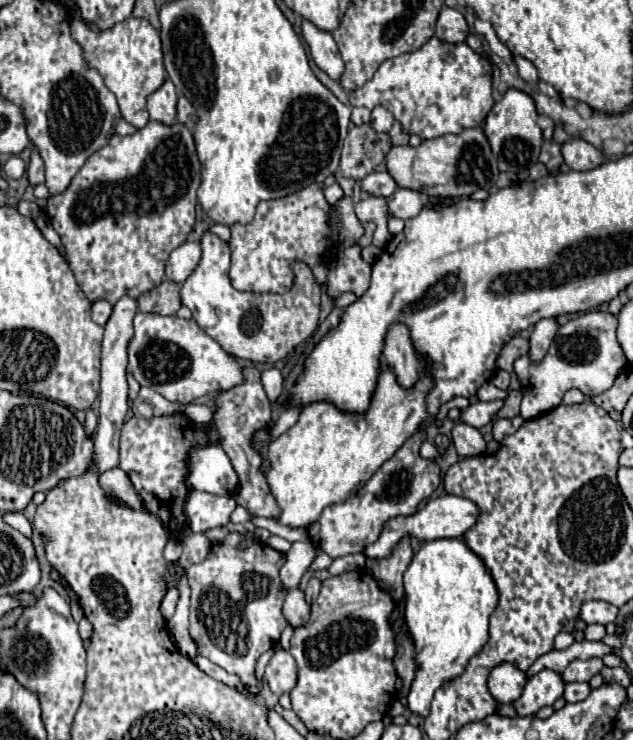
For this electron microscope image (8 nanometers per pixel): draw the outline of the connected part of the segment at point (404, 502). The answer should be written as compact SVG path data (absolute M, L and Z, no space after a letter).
M426 433L412 435L396 453L390 457L372 477L370 481L350 499L342 503L328 505L320 519L320 541L318 547L324 549L330 557L342 557L348 553L362 553L364 547L376 543L382 533L384 523L394 517L414 515L418 505L426 501L440 485L440 467L432 459L420 457L420 445L426 439Z

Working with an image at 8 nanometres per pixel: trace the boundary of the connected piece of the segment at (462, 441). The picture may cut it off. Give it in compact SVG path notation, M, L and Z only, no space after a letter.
M460 421L454 423L452 441L454 441L454 447L460 457L486 453L486 441L482 439L480 431L468 423L460 423Z

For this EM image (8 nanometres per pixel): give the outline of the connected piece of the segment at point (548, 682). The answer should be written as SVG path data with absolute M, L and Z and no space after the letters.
M544 669L538 675L528 679L522 695L512 705L518 717L530 717L538 709L546 705L554 705L554 701L562 697L562 693L564 693L564 681L560 673Z

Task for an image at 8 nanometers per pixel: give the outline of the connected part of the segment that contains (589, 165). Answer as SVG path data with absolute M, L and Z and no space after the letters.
M572 139L570 143L564 143L562 155L564 155L564 163L574 171L590 171L606 163L604 155L582 139Z

